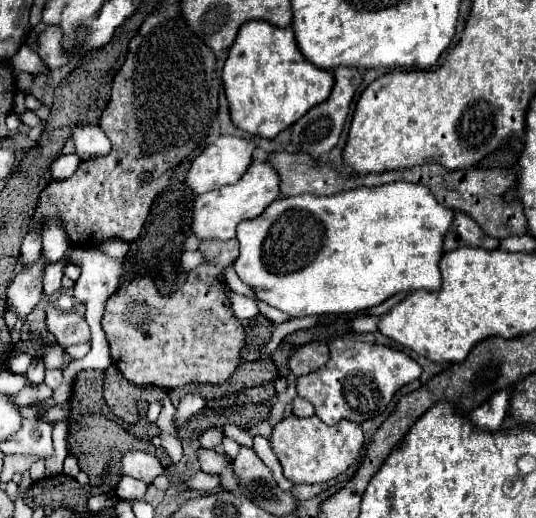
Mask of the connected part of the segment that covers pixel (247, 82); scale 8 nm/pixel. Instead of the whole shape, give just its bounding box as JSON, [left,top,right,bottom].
[222,20,334,138]

